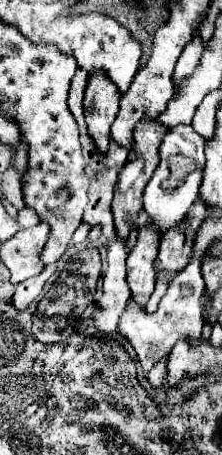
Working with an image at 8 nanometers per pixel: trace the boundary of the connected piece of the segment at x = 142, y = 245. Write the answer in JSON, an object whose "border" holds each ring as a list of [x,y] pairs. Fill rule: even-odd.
{"border":[[[150,223],[140,229],[136,247],[128,255],[126,263],[126,281],[132,293],[132,301],[138,307],[146,307],[146,301],[150,299],[154,291],[154,261],[156,261],[158,243],[154,241],[154,229],[150,229]]]}

